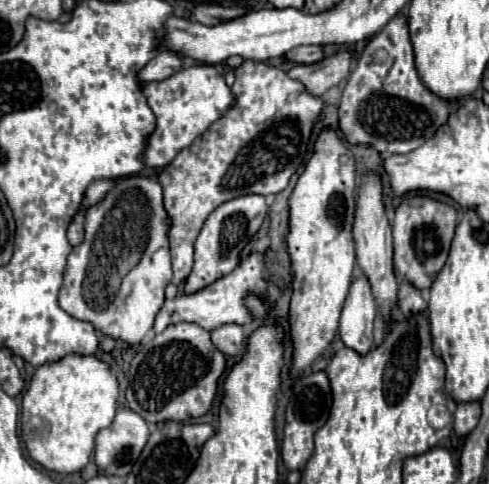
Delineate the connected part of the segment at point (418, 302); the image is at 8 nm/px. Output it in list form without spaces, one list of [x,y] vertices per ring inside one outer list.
[[[401,283],[399,285],[399,309],[405,317],[409,317],[409,313],[425,313],[427,303],[421,297],[419,289],[415,289],[409,283]]]

